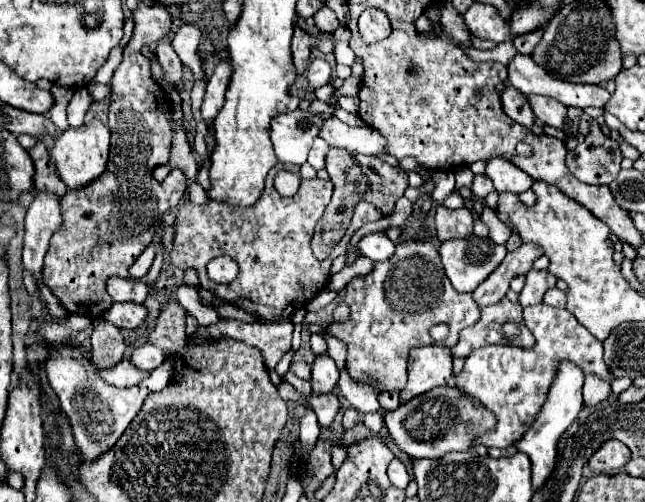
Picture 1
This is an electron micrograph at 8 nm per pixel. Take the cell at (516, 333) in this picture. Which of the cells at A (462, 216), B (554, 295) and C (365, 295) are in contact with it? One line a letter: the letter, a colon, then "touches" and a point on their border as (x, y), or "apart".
A: apart
B: apart
C: touches (465, 328)

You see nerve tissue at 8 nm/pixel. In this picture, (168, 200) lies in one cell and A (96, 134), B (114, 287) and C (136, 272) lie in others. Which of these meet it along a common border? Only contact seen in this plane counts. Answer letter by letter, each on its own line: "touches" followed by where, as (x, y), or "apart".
A: touches (106, 163)
B: touches (106, 283)
C: touches (137, 258)

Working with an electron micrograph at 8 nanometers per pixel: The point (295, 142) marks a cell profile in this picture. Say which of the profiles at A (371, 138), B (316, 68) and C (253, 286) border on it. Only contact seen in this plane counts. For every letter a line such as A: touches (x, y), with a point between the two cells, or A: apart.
A: touches (319, 128)
B: apart
C: touches (290, 163)

